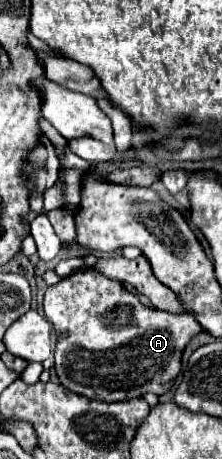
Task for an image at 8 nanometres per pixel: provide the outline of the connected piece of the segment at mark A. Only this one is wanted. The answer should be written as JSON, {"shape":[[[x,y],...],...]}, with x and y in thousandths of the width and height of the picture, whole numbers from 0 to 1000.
{"shape":[[[365,584],[293,601],[248,623],[221,623],[194,654],[203,693],[239,706],[257,728],[248,754],[248,806],[266,832],[365,863],[446,876],[536,876],[635,867],[653,854],[707,863],[770,850],[815,810],[815,771],[842,745],[914,723],[896,702],[842,684],[761,684],[725,675],[680,675],[626,658],[608,641],[554,627],[545,614],[491,610],[419,584]]]}

